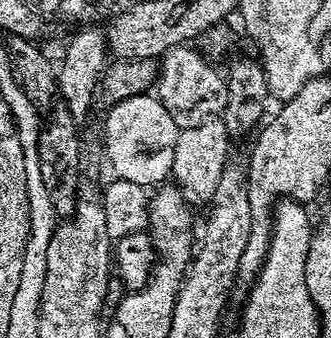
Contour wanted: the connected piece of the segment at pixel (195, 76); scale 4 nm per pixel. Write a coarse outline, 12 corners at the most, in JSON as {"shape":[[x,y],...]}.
{"shape":[[192,48],[154,86],[177,128],[223,115],[228,84]]}

